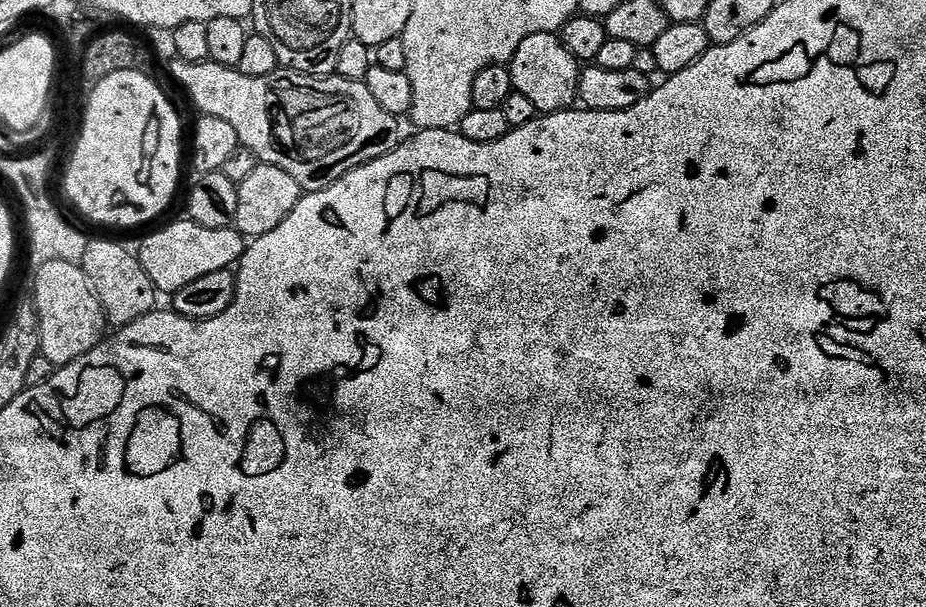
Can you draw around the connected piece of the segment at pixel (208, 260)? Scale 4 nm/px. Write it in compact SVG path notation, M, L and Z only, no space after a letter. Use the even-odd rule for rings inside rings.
M184 218L177 224L168 224L165 228L150 233L145 238L140 252L138 251L138 259L144 268L147 283L152 283L160 292L171 294L182 290L182 286L190 286L190 282L203 278L206 274L214 274L214 270L226 270L239 265L245 247L246 238L236 231L235 227L207 228L195 224L191 218ZM187 256L192 263L189 268L176 264L176 260L184 260Z

